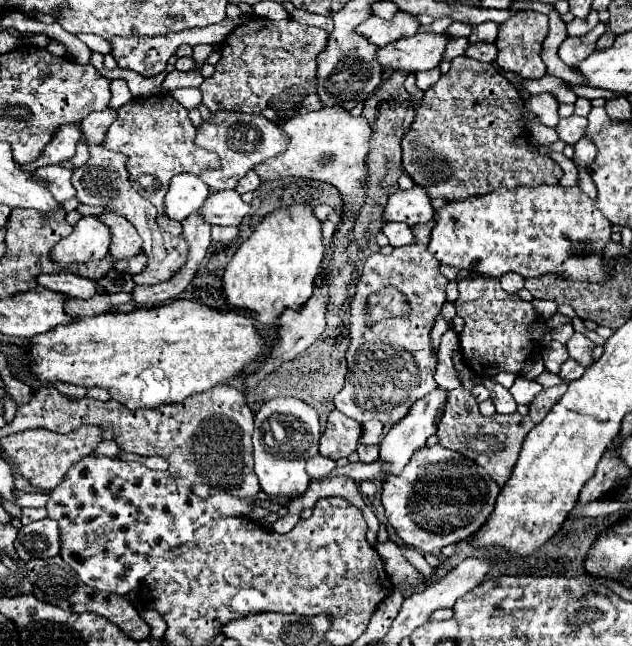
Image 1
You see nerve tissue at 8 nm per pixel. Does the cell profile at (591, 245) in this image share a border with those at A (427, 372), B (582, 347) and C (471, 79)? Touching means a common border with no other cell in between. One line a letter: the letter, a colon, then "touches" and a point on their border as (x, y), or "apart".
A: touches (428, 243)
B: apart
C: touches (504, 188)

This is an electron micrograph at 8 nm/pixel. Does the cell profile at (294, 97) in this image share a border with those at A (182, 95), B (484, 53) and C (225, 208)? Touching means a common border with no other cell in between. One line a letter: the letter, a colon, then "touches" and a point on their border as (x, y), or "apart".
A: touches (201, 94)
B: apart
C: apart

